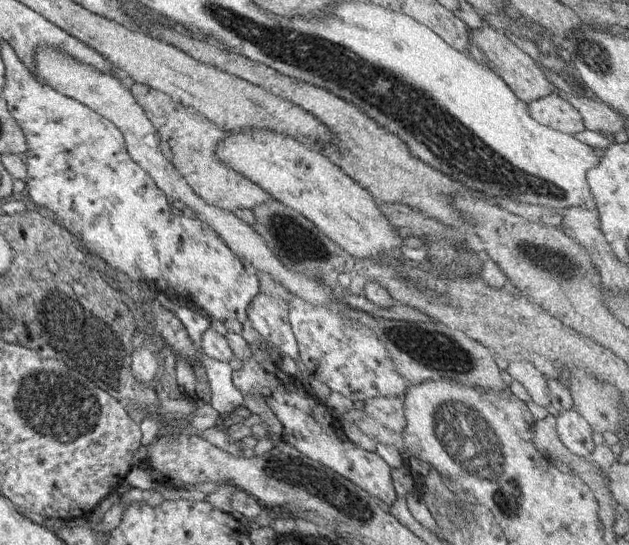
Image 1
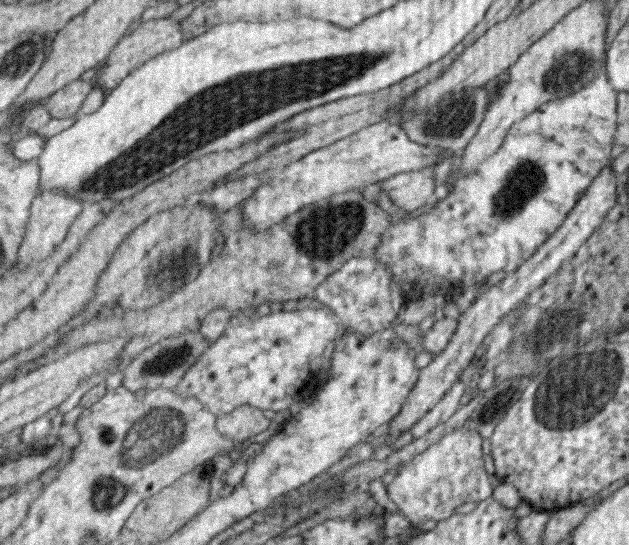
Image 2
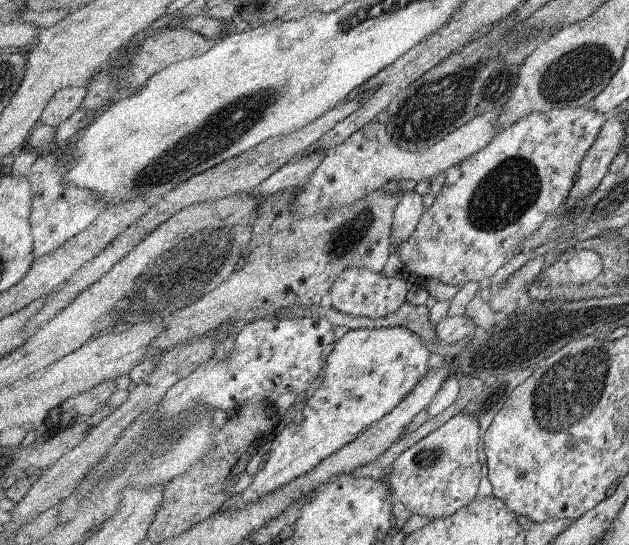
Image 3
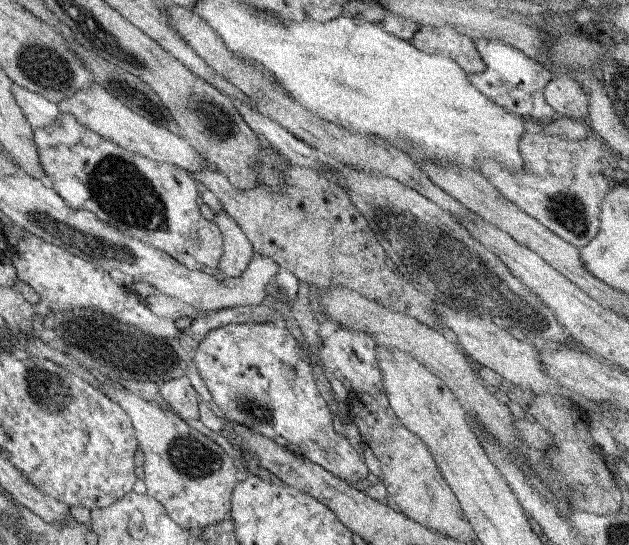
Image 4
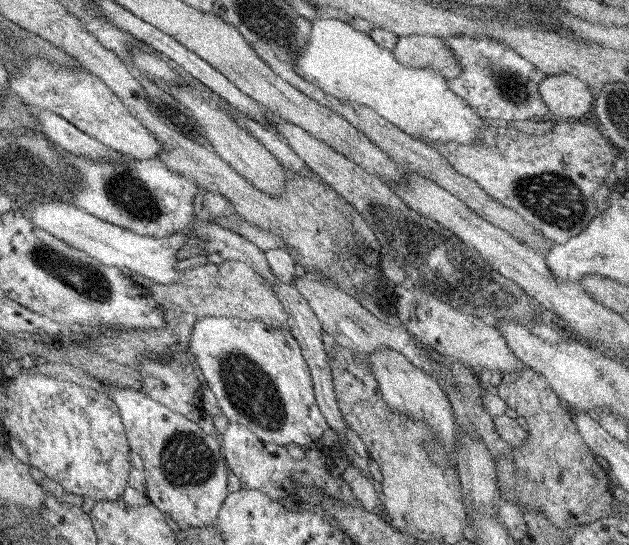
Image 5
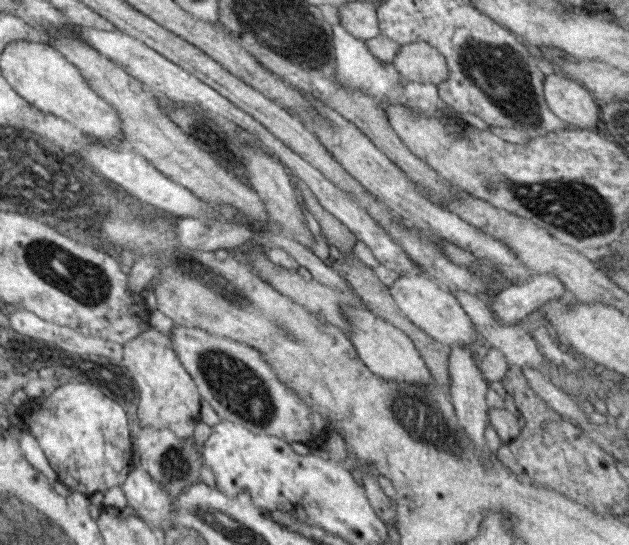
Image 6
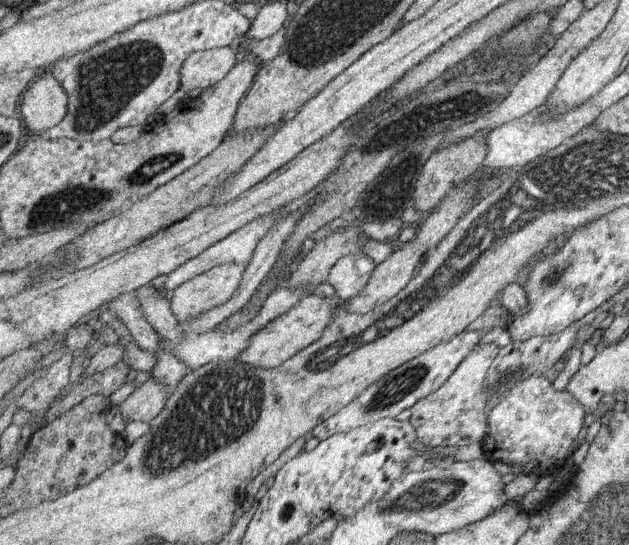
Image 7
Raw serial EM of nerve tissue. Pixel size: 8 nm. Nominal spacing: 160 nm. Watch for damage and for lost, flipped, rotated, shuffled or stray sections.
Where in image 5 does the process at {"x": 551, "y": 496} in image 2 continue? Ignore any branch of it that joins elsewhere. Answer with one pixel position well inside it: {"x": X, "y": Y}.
{"x": 72, "y": 434}

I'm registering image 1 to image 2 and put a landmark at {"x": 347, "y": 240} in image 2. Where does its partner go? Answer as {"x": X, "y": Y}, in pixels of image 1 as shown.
{"x": 270, "y": 248}

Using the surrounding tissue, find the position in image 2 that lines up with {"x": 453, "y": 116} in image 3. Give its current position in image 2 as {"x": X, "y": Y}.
{"x": 462, "y": 123}

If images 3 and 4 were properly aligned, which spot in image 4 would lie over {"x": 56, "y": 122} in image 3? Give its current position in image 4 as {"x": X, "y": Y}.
{"x": 566, "y": 114}

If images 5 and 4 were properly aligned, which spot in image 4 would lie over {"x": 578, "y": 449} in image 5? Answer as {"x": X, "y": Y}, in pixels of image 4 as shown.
{"x": 586, "y": 445}

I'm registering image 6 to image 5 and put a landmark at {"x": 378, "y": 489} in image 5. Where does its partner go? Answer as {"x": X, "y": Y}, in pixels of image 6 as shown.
{"x": 384, "y": 496}

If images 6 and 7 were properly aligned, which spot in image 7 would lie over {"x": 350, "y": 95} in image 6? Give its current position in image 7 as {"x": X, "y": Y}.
{"x": 271, "y": 95}

